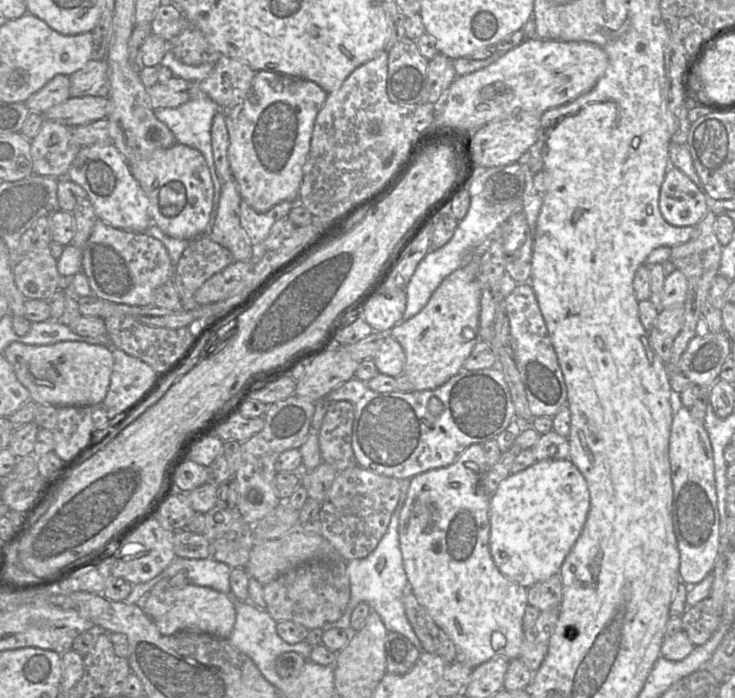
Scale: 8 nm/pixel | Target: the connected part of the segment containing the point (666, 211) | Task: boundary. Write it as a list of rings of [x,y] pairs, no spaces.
[[[669,167],[661,185],[659,208],[665,221],[676,227],[695,227],[709,210],[702,191],[675,167]]]

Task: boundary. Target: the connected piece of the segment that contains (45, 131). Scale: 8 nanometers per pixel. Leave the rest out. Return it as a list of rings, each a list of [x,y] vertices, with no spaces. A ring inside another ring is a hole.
[[[45,120],[38,134],[30,140],[33,173],[54,178],[65,177],[81,146],[74,140],[72,127],[65,124]]]

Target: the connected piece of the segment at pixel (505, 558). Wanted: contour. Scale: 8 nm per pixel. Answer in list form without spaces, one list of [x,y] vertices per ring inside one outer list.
[[[569,459],[541,460],[502,480],[490,496],[489,547],[499,571],[528,588],[560,574],[590,508],[587,482]]]

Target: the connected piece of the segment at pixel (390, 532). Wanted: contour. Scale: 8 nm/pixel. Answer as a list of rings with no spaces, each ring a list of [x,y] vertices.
[[[405,478],[405,479],[399,480],[399,482],[400,482],[400,491],[401,491],[399,501],[392,514],[390,523],[388,525],[388,529],[386,533],[383,535],[383,537],[381,538],[377,547],[374,549],[374,551],[372,551],[367,557],[363,559],[353,559],[351,561],[347,561],[346,572],[350,581],[351,595],[350,595],[350,600],[348,602],[348,605],[346,607],[345,613],[339,620],[327,623],[318,629],[322,629],[324,631],[330,630],[332,628],[341,628],[344,630],[351,629],[350,619],[351,619],[353,610],[357,607],[359,603],[366,602],[371,607],[371,611],[372,610],[375,611],[380,616],[388,632],[397,632],[404,635],[412,642],[412,644],[417,648],[417,650],[420,653],[422,653],[425,651],[421,645],[420,640],[416,636],[411,624],[409,623],[405,613],[403,596],[404,596],[404,590],[406,588],[408,580],[407,580],[407,575],[403,566],[403,558],[402,558],[402,552],[401,552],[400,541],[399,541],[399,533],[398,533],[399,518],[400,518],[401,510],[403,509],[406,498],[407,498],[407,493],[408,493],[411,479]]]

